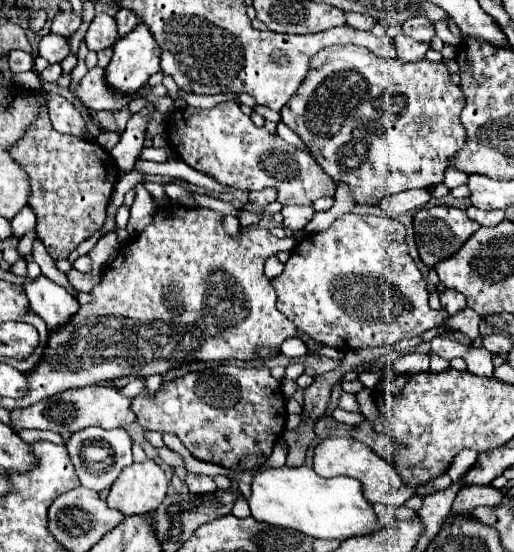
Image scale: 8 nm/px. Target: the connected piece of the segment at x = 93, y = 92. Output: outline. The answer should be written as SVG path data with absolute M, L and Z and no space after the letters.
M95 67L91 69L77 87L77 97L81 99L81 103L87 109L95 109L95 111L119 111L123 107L129 105L131 99L135 97L125 97L115 93L107 83L105 83L105 71Z

